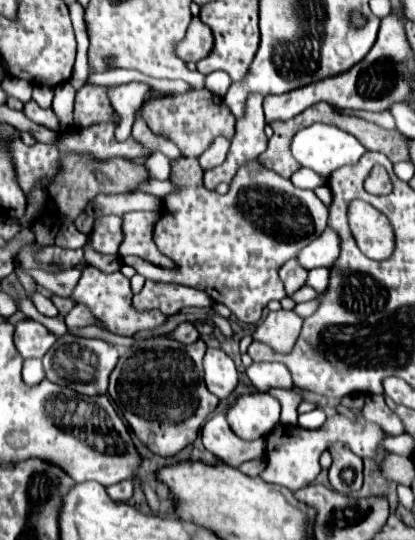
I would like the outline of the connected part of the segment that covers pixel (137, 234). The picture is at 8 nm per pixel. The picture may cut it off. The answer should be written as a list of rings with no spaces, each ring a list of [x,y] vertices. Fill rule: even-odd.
[[[128,212],[124,214],[124,242],[120,246],[120,256],[140,256],[156,266],[174,268],[174,262],[157,250],[153,242],[153,228],[160,212]]]

